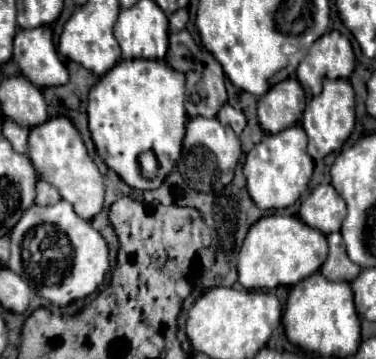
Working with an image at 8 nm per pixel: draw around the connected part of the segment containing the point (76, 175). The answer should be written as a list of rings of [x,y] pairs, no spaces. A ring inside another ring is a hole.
[[[53,117],[43,125],[31,129],[27,155],[31,157],[31,163],[35,165],[35,171],[41,175],[41,179],[55,185],[61,197],[75,207],[75,213],[81,219],[91,221],[103,209],[103,197],[105,197],[103,175],[89,157],[79,131],[67,117]]]

